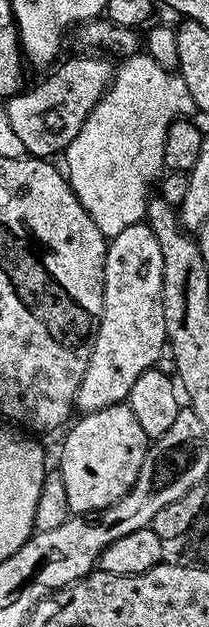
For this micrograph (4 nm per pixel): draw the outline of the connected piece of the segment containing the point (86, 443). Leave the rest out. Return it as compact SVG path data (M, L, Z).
M124 402L83 413L79 418L76 425L73 423L67 429L68 437L64 440L58 467L62 482L66 482L73 513L87 514L108 508L130 491L138 478L138 470L142 470L150 437L138 426L138 418L134 418Z

